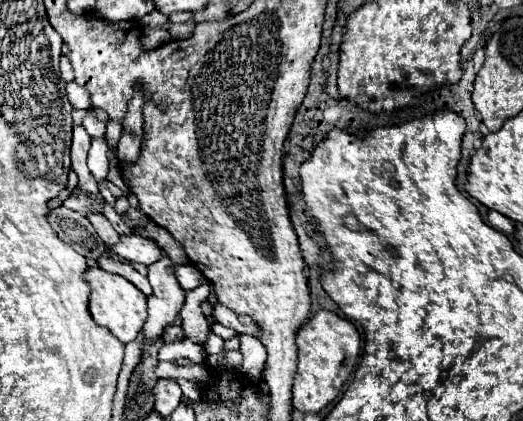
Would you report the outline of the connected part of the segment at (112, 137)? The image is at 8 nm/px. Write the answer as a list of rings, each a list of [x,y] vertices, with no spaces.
[[[108,122],[108,130],[106,130],[106,142],[108,142],[108,146],[114,150],[114,154],[116,154],[116,150],[118,150],[118,140],[120,140],[120,134],[122,134],[122,124],[116,124],[116,122]]]

